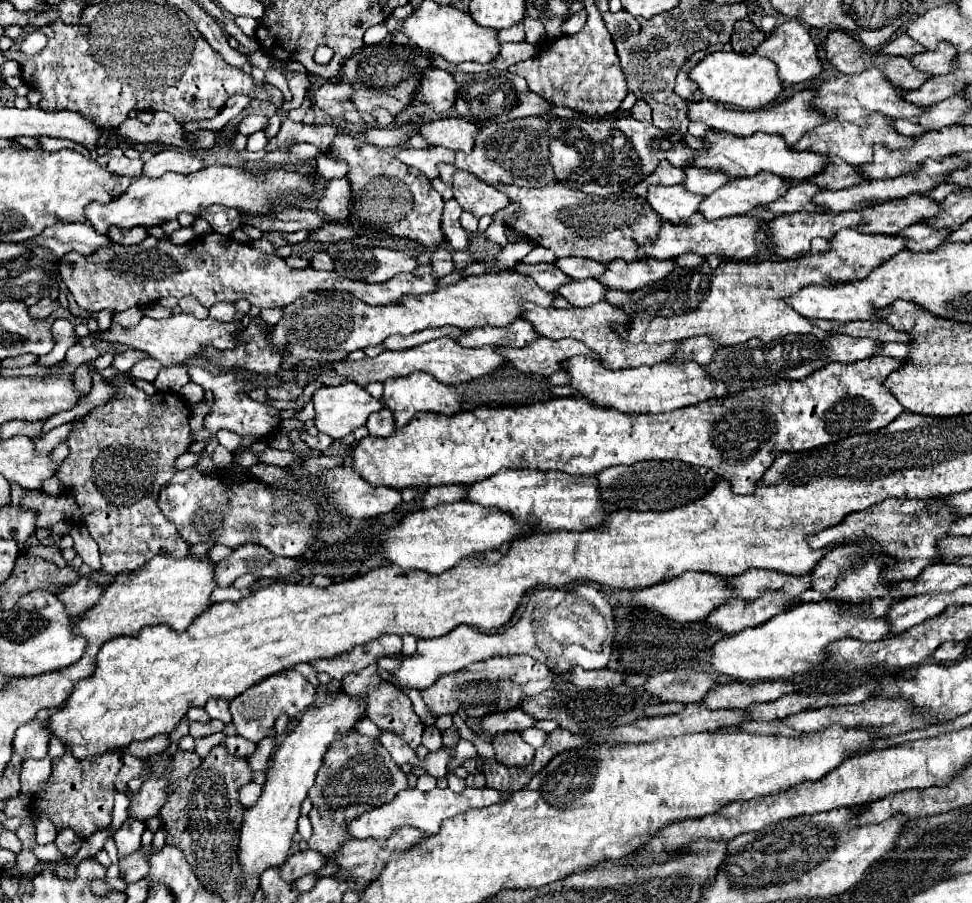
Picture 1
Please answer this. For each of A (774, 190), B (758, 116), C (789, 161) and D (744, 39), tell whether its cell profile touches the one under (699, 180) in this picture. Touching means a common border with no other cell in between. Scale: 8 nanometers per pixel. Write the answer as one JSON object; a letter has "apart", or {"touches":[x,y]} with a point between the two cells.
{"A":{"touches":[719,187]},"B":"apart","C":{"touches":[712,169]},"D":"apart"}

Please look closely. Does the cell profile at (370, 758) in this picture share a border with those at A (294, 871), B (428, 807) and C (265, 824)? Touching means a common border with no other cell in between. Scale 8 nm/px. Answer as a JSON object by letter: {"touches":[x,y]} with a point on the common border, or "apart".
{"A":{"touches":[320,852]},"B":{"touches":[372,810]},"C":{"touches":[323,757]}}

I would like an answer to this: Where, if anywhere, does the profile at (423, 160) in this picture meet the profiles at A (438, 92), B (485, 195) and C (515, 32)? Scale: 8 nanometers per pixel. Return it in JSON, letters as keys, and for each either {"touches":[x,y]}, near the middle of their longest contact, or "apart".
{"A":"apart","B":{"touches":[442,162]},"C":"apart"}

